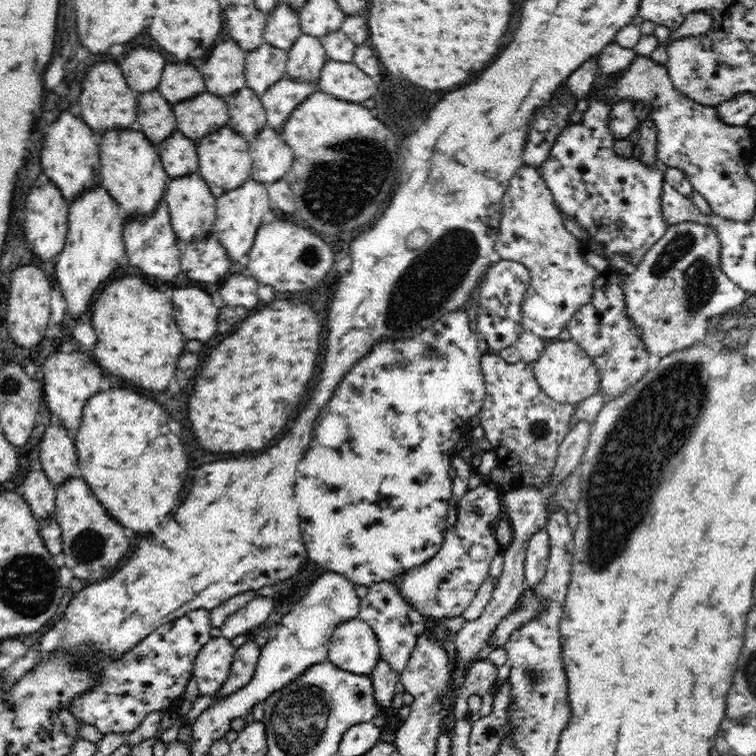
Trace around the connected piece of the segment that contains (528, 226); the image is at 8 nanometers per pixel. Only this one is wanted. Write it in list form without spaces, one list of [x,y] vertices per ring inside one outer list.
[[[526,165],[521,167],[510,180],[503,198],[495,251],[501,260],[516,261],[529,270],[530,287],[521,308],[523,327],[544,339],[556,339],[567,330],[574,314],[592,302],[600,274],[598,269],[584,260],[589,252],[587,245],[580,243],[562,224],[561,210],[540,170]]]

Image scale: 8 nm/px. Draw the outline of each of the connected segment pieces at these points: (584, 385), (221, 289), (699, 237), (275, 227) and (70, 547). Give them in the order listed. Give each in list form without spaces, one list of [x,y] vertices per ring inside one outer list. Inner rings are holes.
[[[555,341],[532,363],[533,375],[540,390],[556,402],[575,405],[595,393],[599,383],[596,367],[588,355],[573,341]]]
[[[231,274],[224,282],[216,286],[218,292],[218,301],[220,304],[228,306],[246,306],[252,308],[258,304],[258,294],[256,294],[258,282],[250,276],[240,276],[240,274]]]
[[[684,223],[668,226],[661,236],[642,256],[640,262],[620,278],[620,289],[625,298],[626,318],[637,328],[639,339],[648,354],[656,354],[660,360],[672,352],[686,350],[701,344],[708,334],[710,320],[726,314],[745,299],[740,291],[719,268],[720,245],[712,227]]]
[[[275,219],[262,223],[249,248],[248,268],[260,284],[270,284],[278,292],[302,292],[316,286],[334,266],[334,252],[318,234],[292,221]]]
[[[77,473],[71,476],[57,485],[54,491],[54,515],[62,529],[61,554],[65,565],[72,569],[78,578],[90,580],[90,582],[101,581],[112,572],[110,568],[114,568],[130,548],[130,540],[124,534],[126,527],[122,526],[120,520],[112,514],[108,514],[82,475]]]

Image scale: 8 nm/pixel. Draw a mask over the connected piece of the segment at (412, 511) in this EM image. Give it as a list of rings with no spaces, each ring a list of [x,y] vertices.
[[[466,309],[448,312],[446,316],[442,316],[436,322],[430,331],[420,332],[418,336],[414,336],[410,340],[400,340],[400,342],[382,340],[382,342],[374,344],[372,350],[358,364],[355,364],[354,368],[346,374],[344,380],[338,384],[334,396],[330,398],[330,402],[324,406],[324,410],[318,416],[318,422],[316,422],[318,440],[316,438],[312,440],[312,450],[306,452],[304,460],[300,462],[300,466],[296,470],[298,474],[296,474],[294,486],[308,558],[318,563],[321,569],[338,572],[353,583],[368,587],[372,583],[384,582],[384,580],[394,582],[400,574],[426,564],[428,560],[438,554],[444,544],[446,530],[448,530],[446,517],[452,498],[452,480],[449,480],[447,470],[453,462],[453,455],[456,454],[456,443],[469,430],[470,418],[482,410],[485,398],[485,380],[481,371],[481,358],[484,353],[480,352],[480,348],[478,348],[480,344],[480,341],[477,340],[478,337],[470,328]]]

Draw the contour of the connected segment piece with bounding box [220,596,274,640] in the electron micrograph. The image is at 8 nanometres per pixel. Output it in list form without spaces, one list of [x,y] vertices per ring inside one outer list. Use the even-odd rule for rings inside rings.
[[[258,596],[250,600],[244,608],[228,616],[228,620],[220,627],[221,637],[231,640],[240,635],[252,634],[264,627],[264,622],[272,612],[274,612],[274,598]]]

